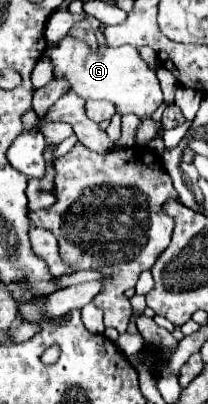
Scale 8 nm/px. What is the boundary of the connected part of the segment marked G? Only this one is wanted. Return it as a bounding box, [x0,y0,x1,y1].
[45,35,163,117]

